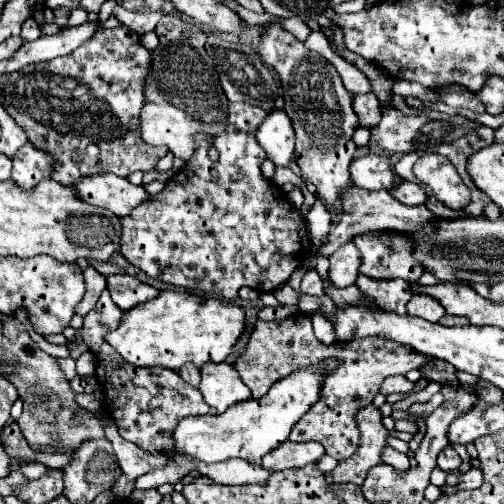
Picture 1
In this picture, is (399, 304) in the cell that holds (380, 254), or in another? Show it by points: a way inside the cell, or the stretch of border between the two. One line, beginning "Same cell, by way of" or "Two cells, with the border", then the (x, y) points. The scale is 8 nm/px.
Two cells, with the border (359, 274), (366, 275), (366, 277), (369, 277), (370, 279), (377, 279), (378, 281), (402, 278), (407, 279), (409, 282), (411, 282), (411, 284)

